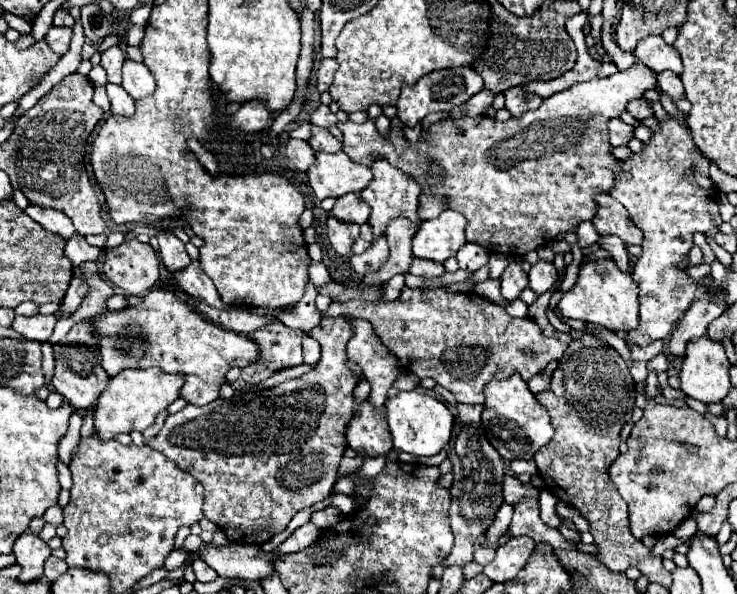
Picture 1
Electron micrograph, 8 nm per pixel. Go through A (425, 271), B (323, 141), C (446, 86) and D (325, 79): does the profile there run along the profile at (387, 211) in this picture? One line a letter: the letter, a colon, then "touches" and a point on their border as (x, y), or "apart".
A: apart
B: apart
C: apart
D: apart

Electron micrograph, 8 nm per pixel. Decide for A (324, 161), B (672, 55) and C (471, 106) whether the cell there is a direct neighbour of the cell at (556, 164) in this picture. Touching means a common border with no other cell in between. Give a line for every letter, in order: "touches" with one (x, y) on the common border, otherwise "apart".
A: touches (355, 161)
B: touches (647, 66)
C: touches (468, 116)

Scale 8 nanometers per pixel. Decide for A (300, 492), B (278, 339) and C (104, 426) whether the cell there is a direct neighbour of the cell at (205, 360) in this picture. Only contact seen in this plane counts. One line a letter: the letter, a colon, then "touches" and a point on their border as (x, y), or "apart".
A: touches (202, 405)
B: touches (257, 354)
C: touches (159, 369)

